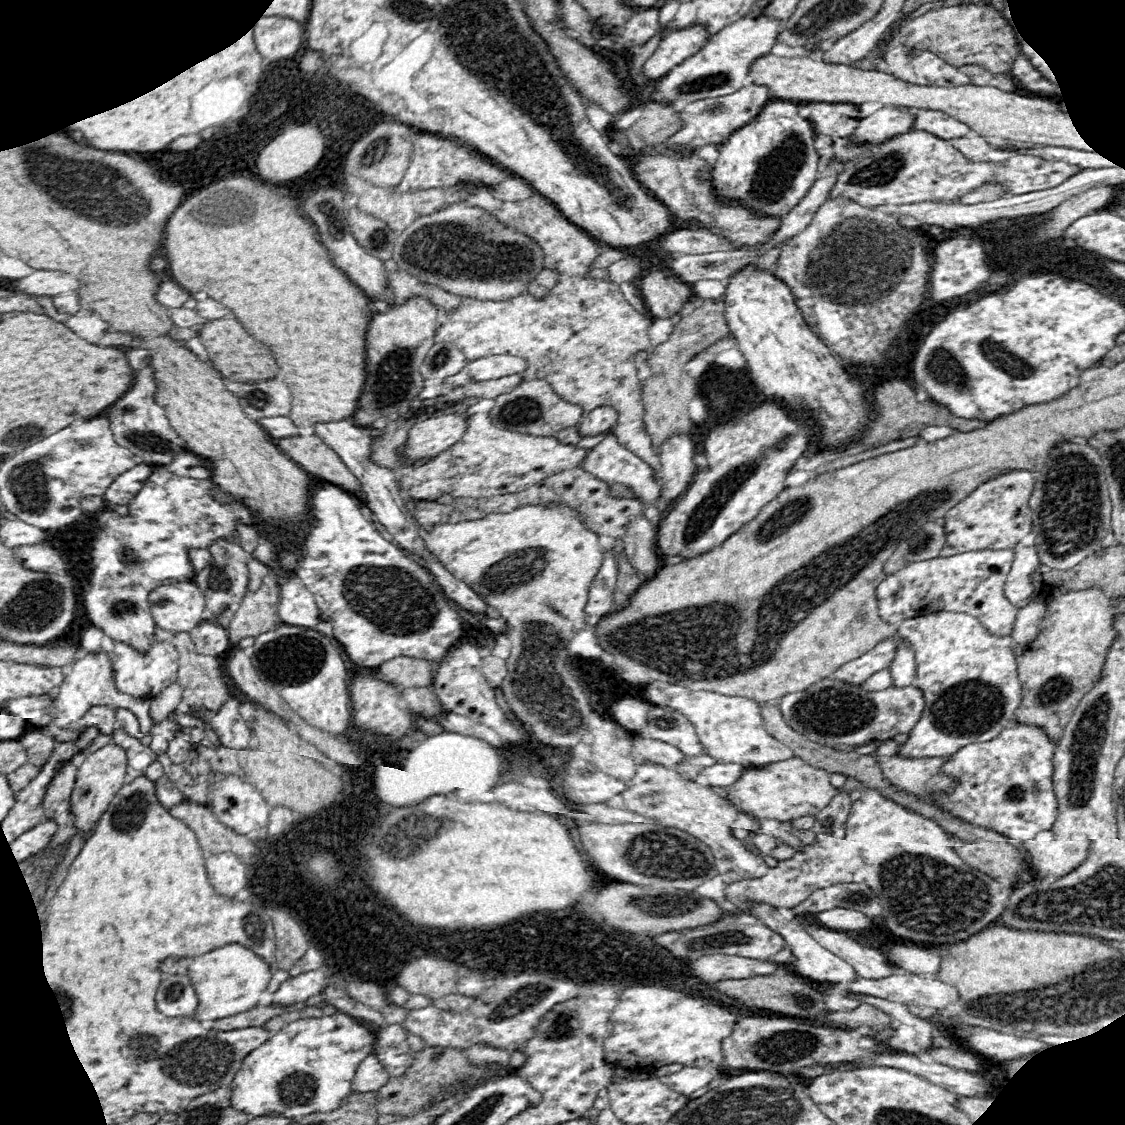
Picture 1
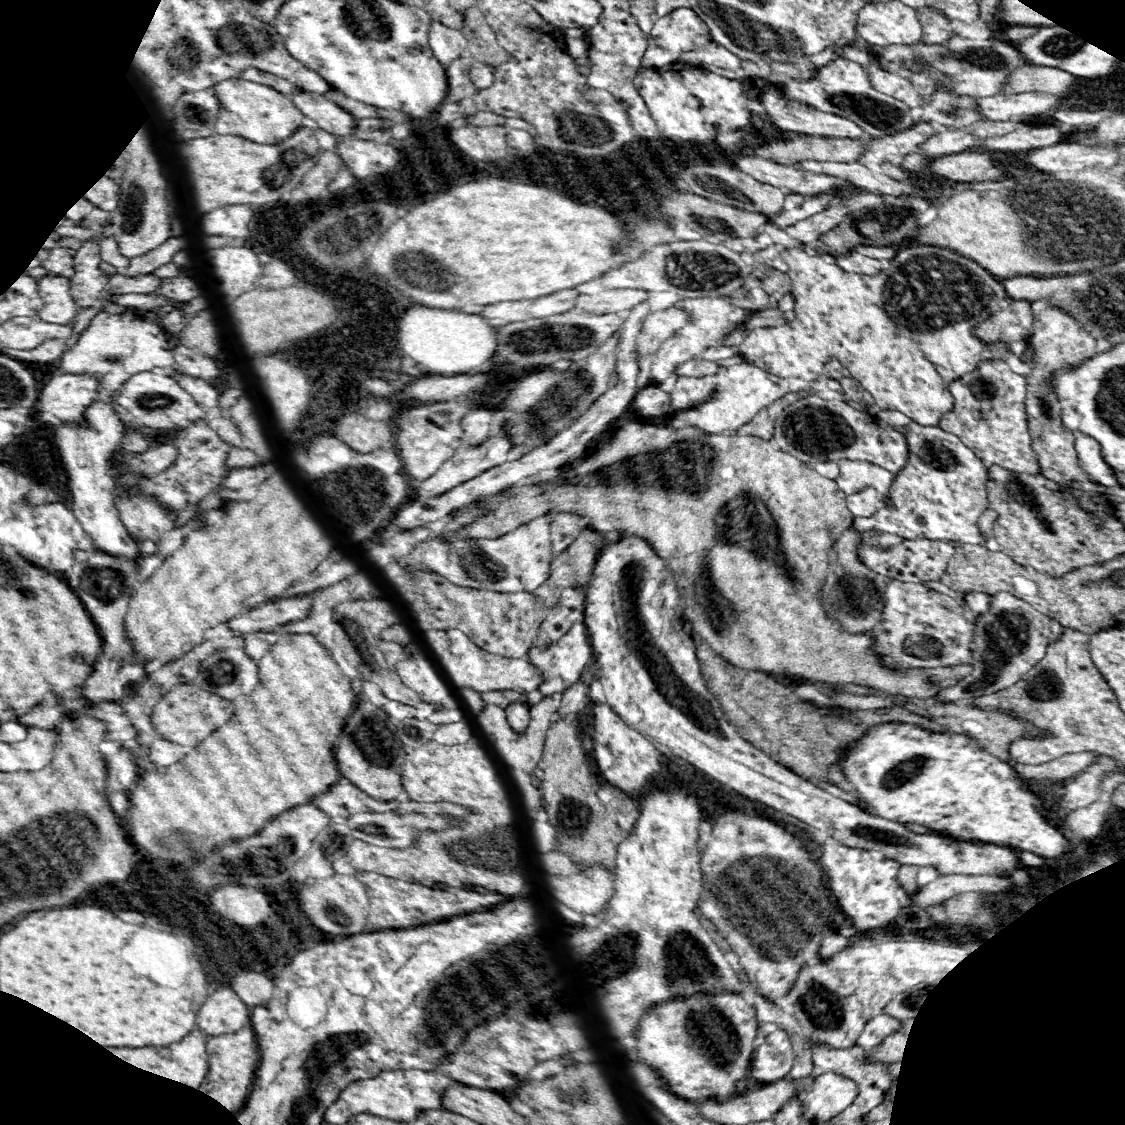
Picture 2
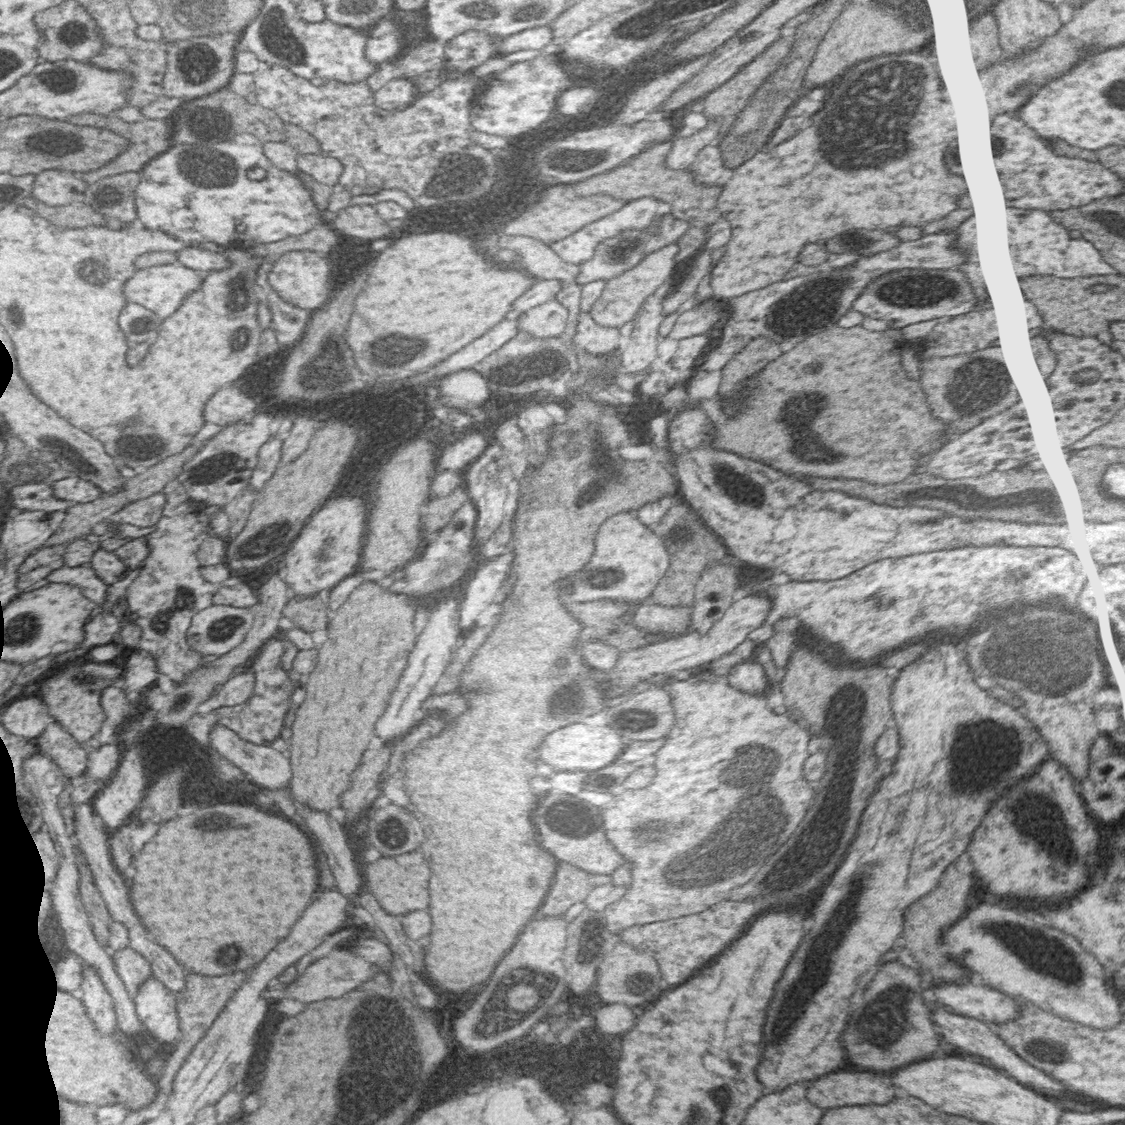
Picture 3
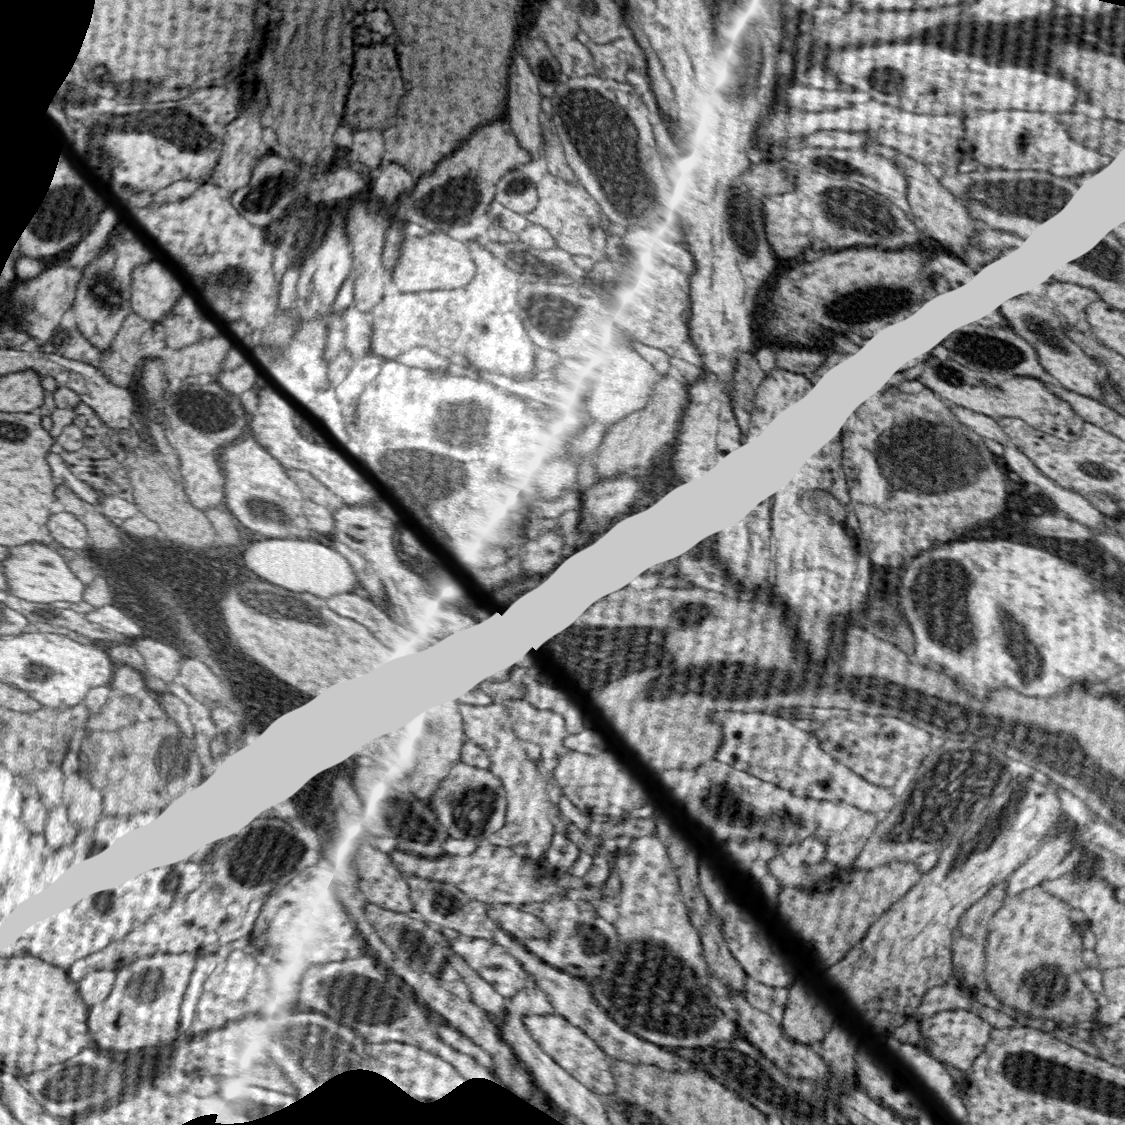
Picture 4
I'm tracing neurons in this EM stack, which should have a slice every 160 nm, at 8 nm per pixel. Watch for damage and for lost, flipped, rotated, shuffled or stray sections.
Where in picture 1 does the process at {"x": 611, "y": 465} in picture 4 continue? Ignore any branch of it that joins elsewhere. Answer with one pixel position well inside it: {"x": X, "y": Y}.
{"x": 666, "y": 393}

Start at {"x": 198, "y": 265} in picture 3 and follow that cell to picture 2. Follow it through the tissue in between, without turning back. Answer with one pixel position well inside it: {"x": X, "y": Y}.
{"x": 330, "y": 118}

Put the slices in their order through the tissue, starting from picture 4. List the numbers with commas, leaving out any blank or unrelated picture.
4, 1, 2, 3

